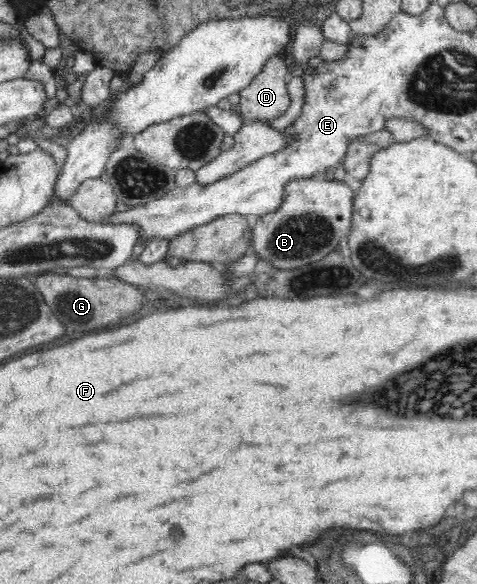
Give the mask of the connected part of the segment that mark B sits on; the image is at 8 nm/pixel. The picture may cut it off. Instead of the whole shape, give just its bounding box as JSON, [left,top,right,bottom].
[253,176,355,270]

